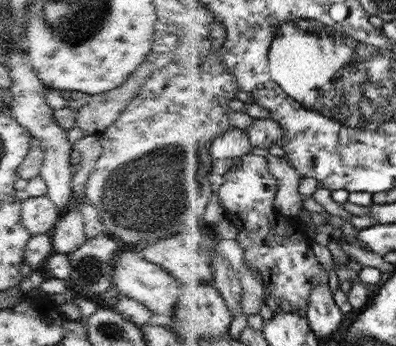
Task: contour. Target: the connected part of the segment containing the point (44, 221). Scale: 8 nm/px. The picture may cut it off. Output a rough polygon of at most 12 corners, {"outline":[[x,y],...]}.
{"outline":[[47,194],[28,198],[21,221],[31,235],[50,233],[62,214]]}

